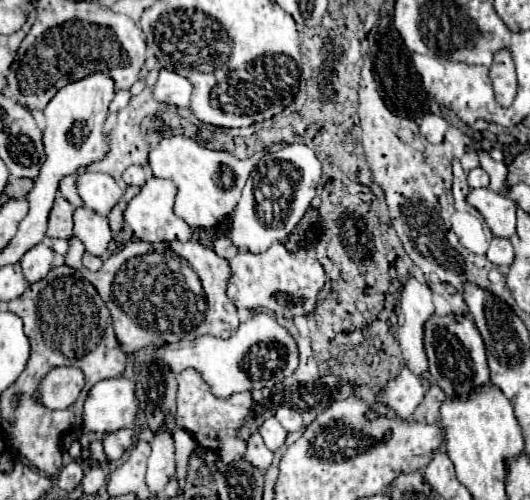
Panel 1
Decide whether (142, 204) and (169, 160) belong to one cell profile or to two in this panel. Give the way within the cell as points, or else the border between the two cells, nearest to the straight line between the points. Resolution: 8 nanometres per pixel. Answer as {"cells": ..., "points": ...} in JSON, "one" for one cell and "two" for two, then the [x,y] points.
{"cells":"two","points":[[154,177],[171,180],[178,187],[178,195],[176,196],[174,204],[174,212],[180,218],[183,218],[195,231]]}

